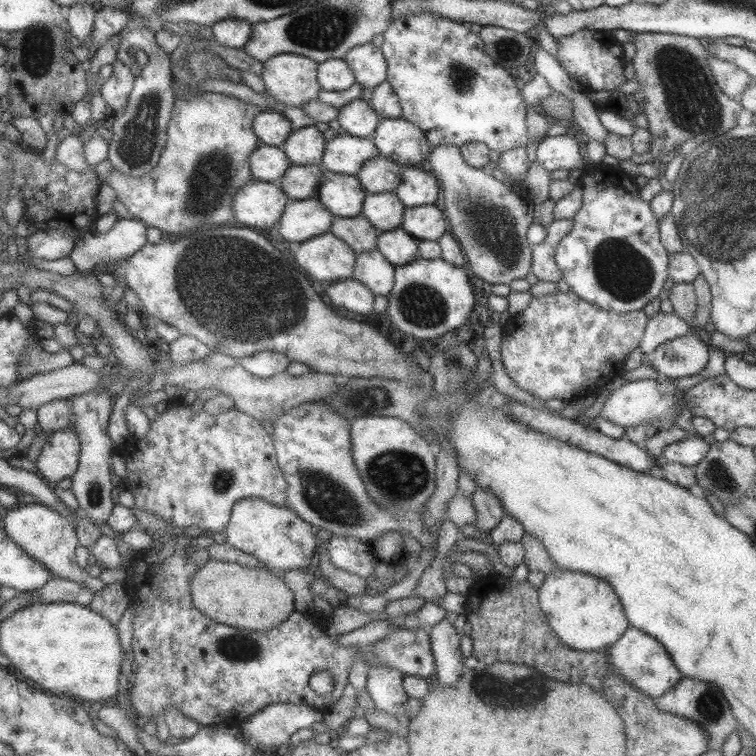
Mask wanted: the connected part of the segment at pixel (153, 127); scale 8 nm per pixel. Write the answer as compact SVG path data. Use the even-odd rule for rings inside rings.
M131 15L127 16L129 16L131 22L127 24L125 36L119 39L119 46L129 46L130 51L136 49L143 50L148 57L148 61L141 69L141 74L139 74L137 78L134 78L134 84L127 104L119 113L114 114L108 125L109 131L106 134L108 141L108 155L106 159L109 160L112 168L115 169L118 174L137 178L138 176L149 172L157 164L162 148L165 146L167 121L169 120L171 105L177 97L172 92L173 80L168 55L165 55L163 49L155 43L153 38L154 33L146 30L143 26L140 26L138 22L134 22Z

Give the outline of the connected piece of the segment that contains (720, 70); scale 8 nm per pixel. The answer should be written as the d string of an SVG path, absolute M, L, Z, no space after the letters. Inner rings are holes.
M708 56L707 66L714 77L714 82L725 96L738 101L745 88L753 84L749 76L736 64Z

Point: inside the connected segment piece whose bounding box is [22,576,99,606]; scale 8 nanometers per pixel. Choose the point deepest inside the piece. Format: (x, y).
(56, 589)

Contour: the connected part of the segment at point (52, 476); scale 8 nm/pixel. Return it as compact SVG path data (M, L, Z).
M57 430L43 442L34 466L40 476L55 487L62 479L71 478L79 462L79 441L73 432Z

